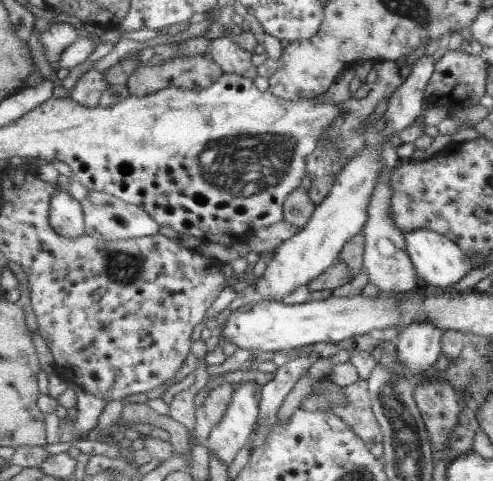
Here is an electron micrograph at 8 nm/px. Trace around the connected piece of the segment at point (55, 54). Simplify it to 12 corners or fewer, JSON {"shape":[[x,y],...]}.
{"shape":[[52,23],[40,31],[53,68],[60,54],[80,36],[70,23]]}

